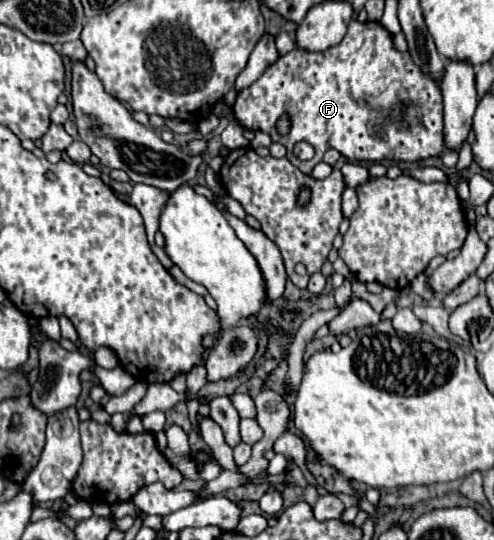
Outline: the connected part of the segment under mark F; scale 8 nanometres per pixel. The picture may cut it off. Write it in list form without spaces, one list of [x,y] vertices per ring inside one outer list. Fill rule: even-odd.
[[[351,20],[345,38],[343,38],[337,46],[331,46],[331,48],[325,50],[325,52],[307,52],[307,50],[295,48],[295,50],[291,50],[289,54],[281,56],[275,64],[271,64],[271,66],[265,70],[265,74],[263,74],[257,82],[253,82],[249,88],[245,88],[245,90],[239,92],[239,96],[237,96],[235,104],[233,104],[233,114],[235,114],[235,118],[239,120],[239,124],[241,124],[243,128],[253,130],[253,132],[255,132],[255,130],[261,130],[261,132],[269,134],[273,142],[285,144],[289,162],[295,164],[295,166],[297,166],[299,170],[303,170],[305,174],[309,174],[309,172],[313,170],[313,166],[315,166],[317,162],[321,162],[323,154],[325,154],[329,148],[335,148],[335,150],[339,150],[345,158],[349,158],[349,160],[359,160],[359,162],[363,162],[363,160],[367,160],[367,162],[379,162],[379,160],[417,162],[417,160],[425,160],[425,158],[439,156],[439,154],[445,150],[445,146],[443,146],[443,98],[441,98],[441,90],[435,86],[435,82],[431,82],[431,78],[427,78],[427,76],[411,62],[411,56],[409,56],[407,52],[395,50],[395,46],[393,46],[393,42],[391,42],[391,34],[389,34],[379,22],[357,22],[357,20]],[[281,114],[289,114],[289,116],[291,116],[291,132],[289,132],[287,136],[279,136],[277,130],[275,130],[275,122],[277,122],[277,118],[279,118]],[[301,140],[307,140],[309,144],[313,144],[313,148],[315,148],[315,152],[317,152],[317,156],[315,156],[313,160],[309,160],[309,162],[301,162],[301,160],[295,158],[295,154],[293,154],[293,144],[295,144],[295,142],[301,142]]]

